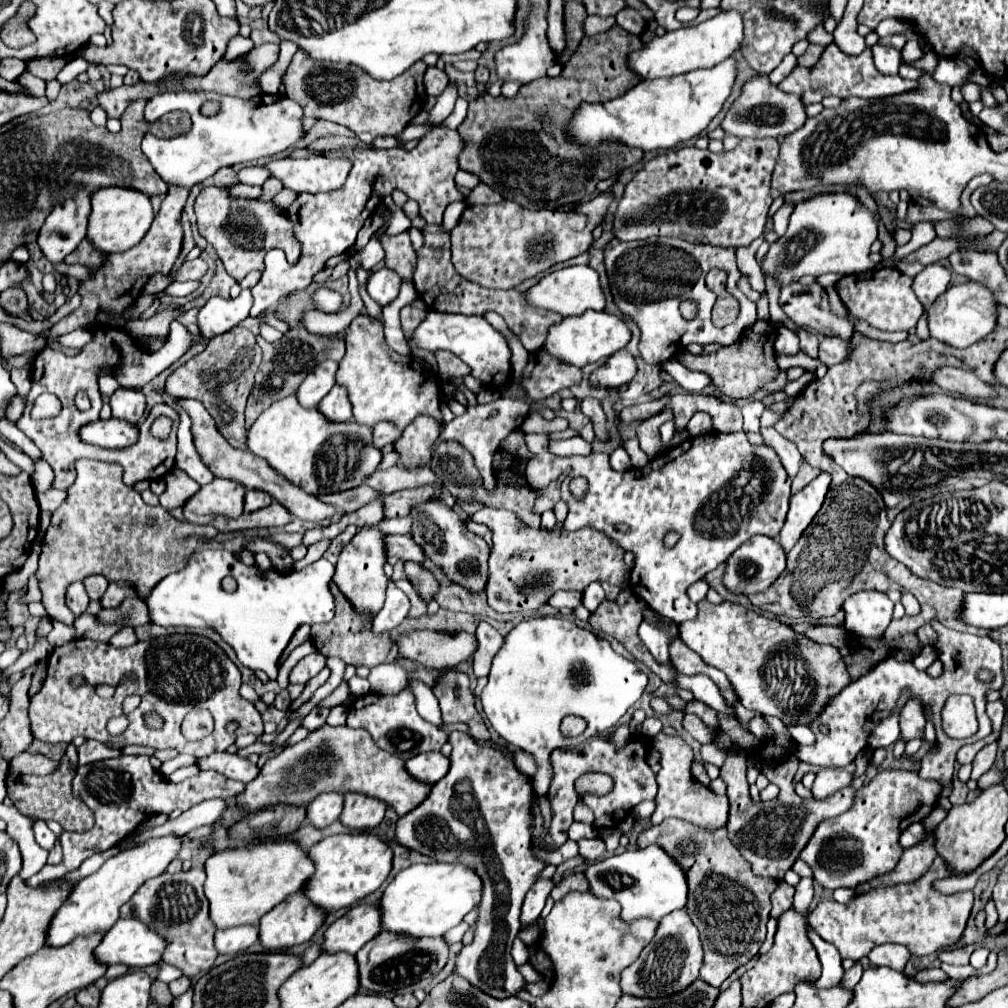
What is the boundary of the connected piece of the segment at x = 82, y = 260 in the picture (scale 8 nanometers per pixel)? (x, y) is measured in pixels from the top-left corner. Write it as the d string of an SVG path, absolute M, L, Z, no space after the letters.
M87 238L79 244L79 248L75 252L71 252L71 256L67 256L67 264L83 264L87 268L99 268L103 264L103 252L99 252Z

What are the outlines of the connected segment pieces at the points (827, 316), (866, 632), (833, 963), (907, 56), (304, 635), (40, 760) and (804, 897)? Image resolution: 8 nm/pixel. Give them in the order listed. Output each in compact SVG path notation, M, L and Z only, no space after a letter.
M787 284L781 288L779 304L799 328L813 330L825 336L851 336L853 326L847 318L837 318L831 314L827 294L819 284Z
M863 590L851 594L845 604L845 630L851 634L881 638L893 616L893 602L885 592Z
M809 928L809 938L811 938L811 944L815 946L815 950L819 954L819 960L823 964L823 974L815 984L823 986L823 988L829 988L829 986L837 984L845 974L845 970L841 966L841 956L839 956L839 952L833 944L819 938L811 928Z
M911 40L911 42L907 42L907 44L903 46L901 54L903 54L903 60L905 60L907 64L911 64L911 62L915 62L915 60L921 60L925 52L923 52L923 48L919 46L917 40Z
M303 624L295 634L293 634L293 638L291 638L291 642L289 642L289 646L285 648L285 652L283 652L283 656L281 656L281 660L279 660L279 664L289 656L289 652L293 650L293 648L297 648L299 644L303 644L305 640L309 640L309 626L307 624Z
M19 754L15 756L15 760L11 760L11 770L15 774L37 774L37 776L45 776L51 774L57 768L57 762L41 756L41 754Z
M801 878L799 884L795 886L795 902L793 902L793 908L799 908L799 912L807 916L811 900L813 900L813 880L811 878Z

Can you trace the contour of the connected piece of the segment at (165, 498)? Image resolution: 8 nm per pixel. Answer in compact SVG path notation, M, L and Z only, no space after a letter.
M173 468L169 474L167 474L167 490L159 496L161 498L161 506L165 510L173 510L173 508L179 508L183 506L197 490L199 490L199 484L195 482L195 488L187 482L191 480L181 468Z

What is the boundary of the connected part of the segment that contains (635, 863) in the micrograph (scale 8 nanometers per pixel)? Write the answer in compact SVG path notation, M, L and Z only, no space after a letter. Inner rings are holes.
M651 844L641 850L625 852L619 856L609 856L585 870L587 880L591 884L591 892L601 898L613 898L621 904L621 916L625 922L631 922L635 918L655 918L661 920L667 912L679 910L687 904L687 878L683 876L683 870L663 848ZM609 874L619 874L619 876L631 876L633 884L623 886L623 888L613 888L605 878Z

